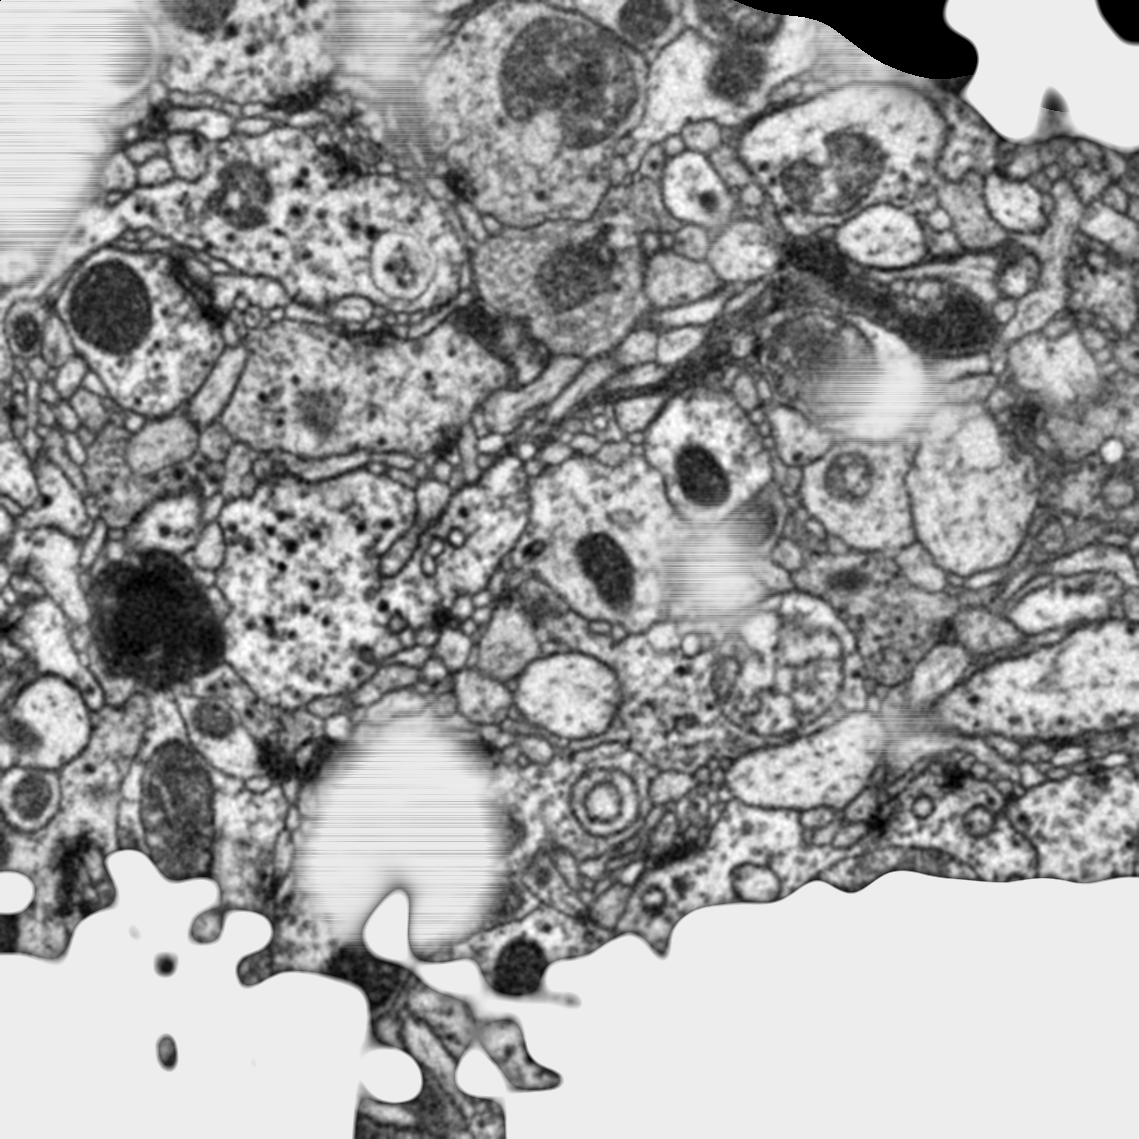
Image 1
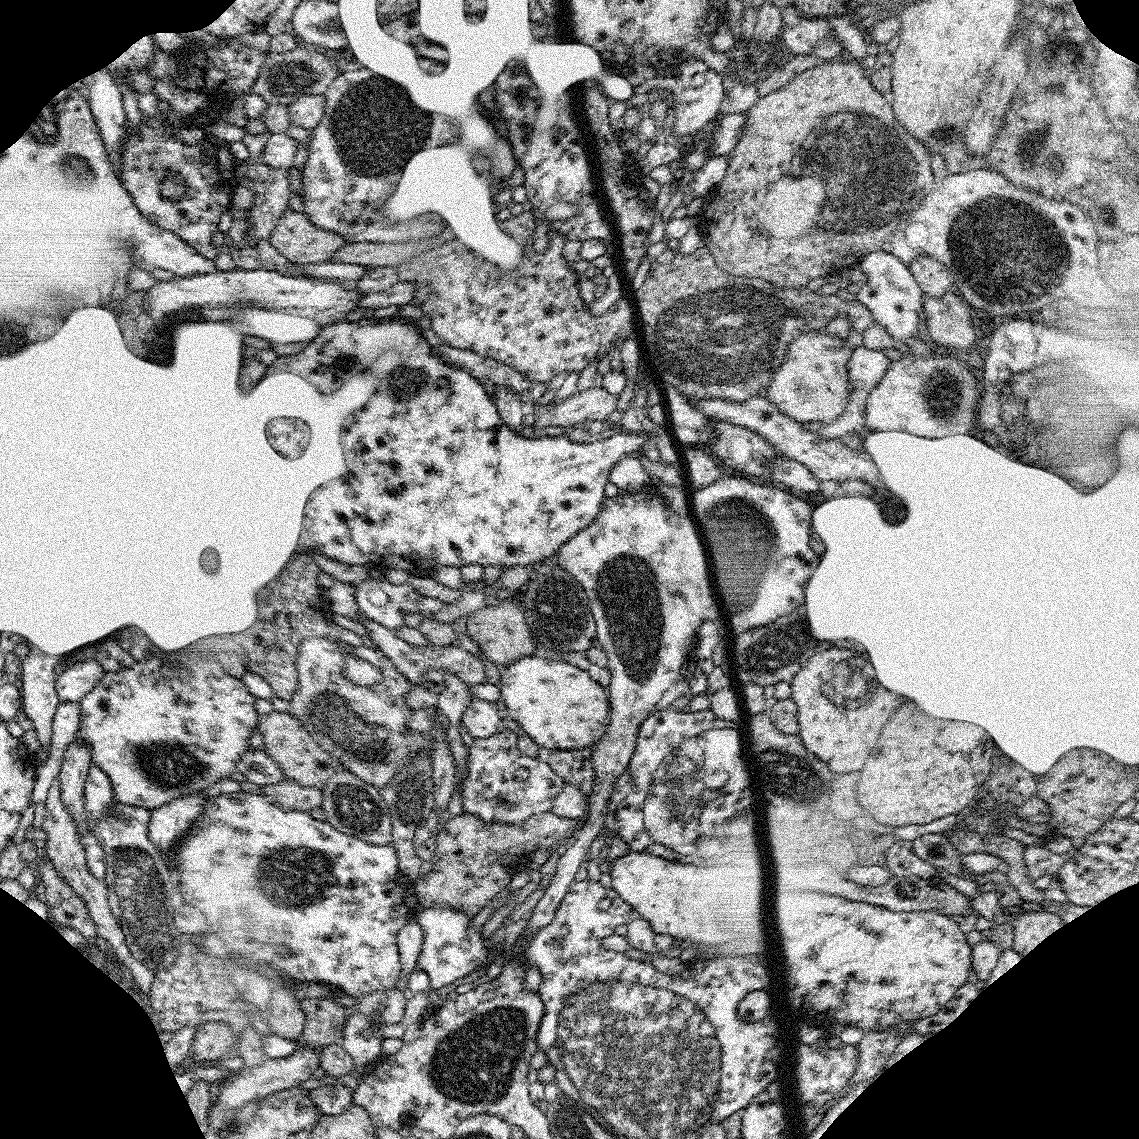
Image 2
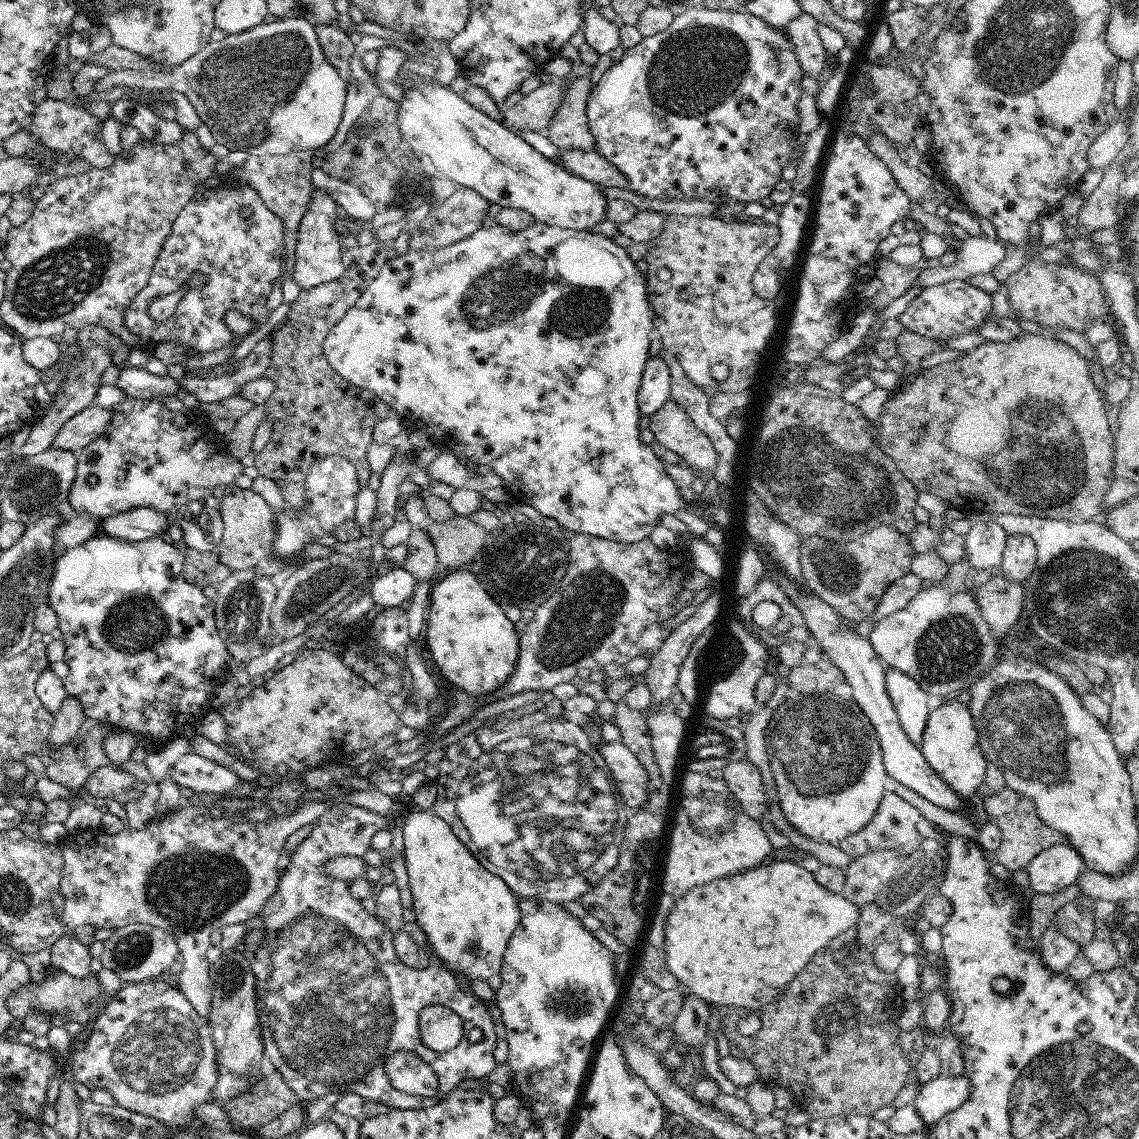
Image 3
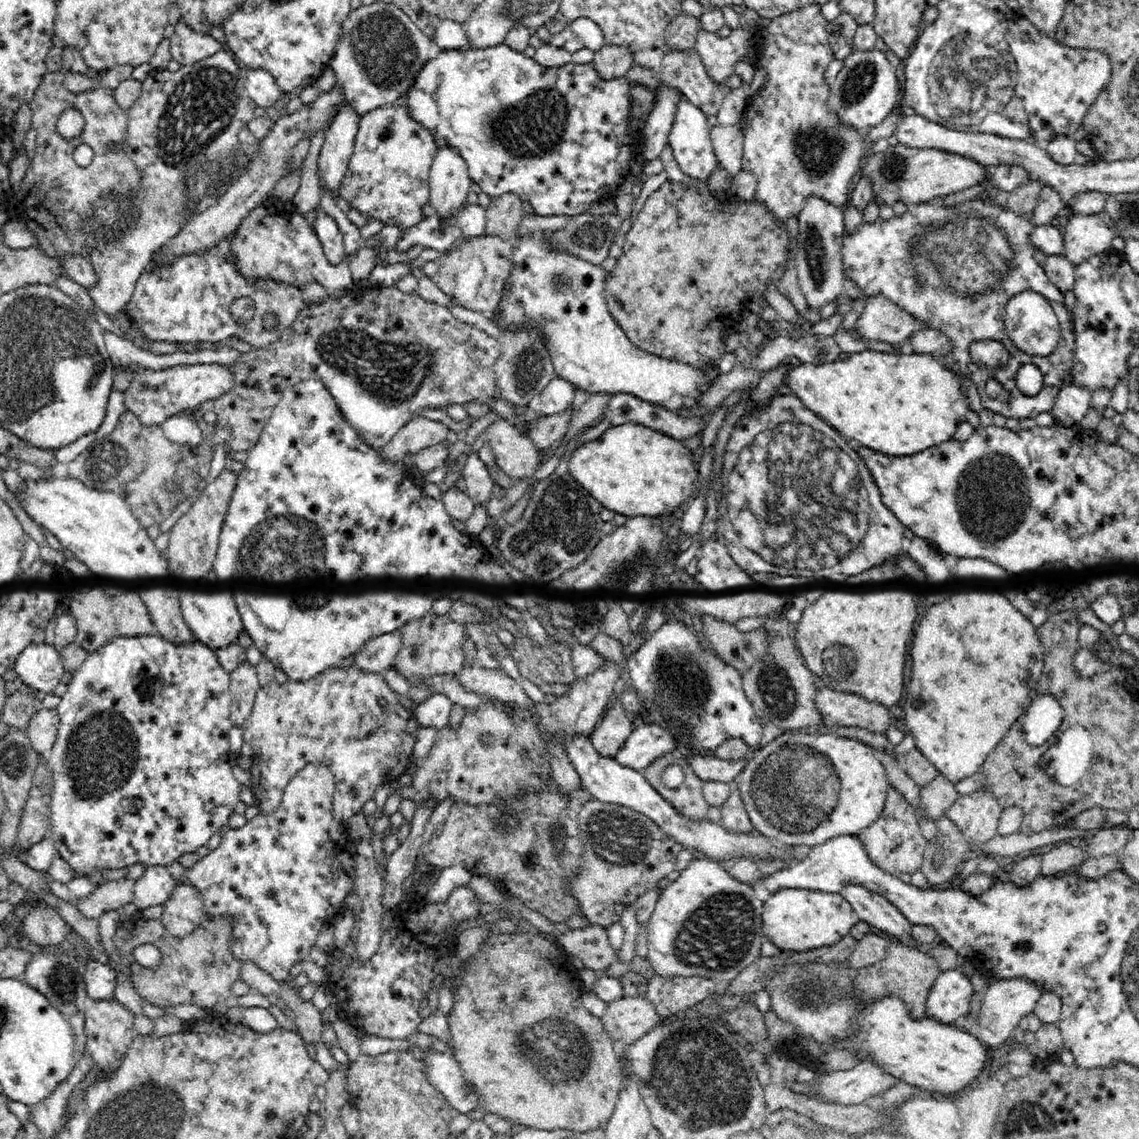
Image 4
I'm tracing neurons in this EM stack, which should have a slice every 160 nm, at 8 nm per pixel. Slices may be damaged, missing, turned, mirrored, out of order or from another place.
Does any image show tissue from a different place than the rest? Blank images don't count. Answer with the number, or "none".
none

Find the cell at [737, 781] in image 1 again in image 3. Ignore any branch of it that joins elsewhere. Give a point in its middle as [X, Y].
[466, 913]

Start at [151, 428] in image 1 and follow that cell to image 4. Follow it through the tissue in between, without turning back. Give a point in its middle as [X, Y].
[98, 617]

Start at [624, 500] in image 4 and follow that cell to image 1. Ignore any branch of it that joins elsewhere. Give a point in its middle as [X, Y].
[568, 694]

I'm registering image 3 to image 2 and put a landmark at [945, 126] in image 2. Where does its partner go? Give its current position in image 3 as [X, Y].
[1127, 482]

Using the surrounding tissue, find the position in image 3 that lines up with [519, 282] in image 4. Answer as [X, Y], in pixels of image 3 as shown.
[273, 573]

